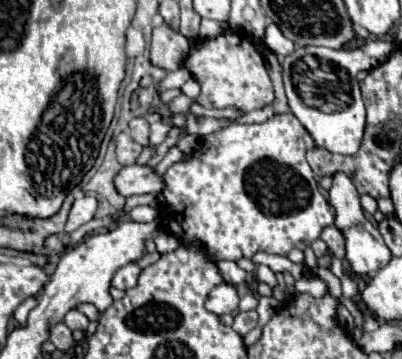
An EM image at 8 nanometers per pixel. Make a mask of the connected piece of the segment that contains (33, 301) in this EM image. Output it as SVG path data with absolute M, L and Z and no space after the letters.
M32 296L32 298L28 298L28 300L24 300L18 308L16 308L16 312L14 312L14 318L24 326L26 324L26 318L28 318L28 312L34 308L38 304L38 296Z

